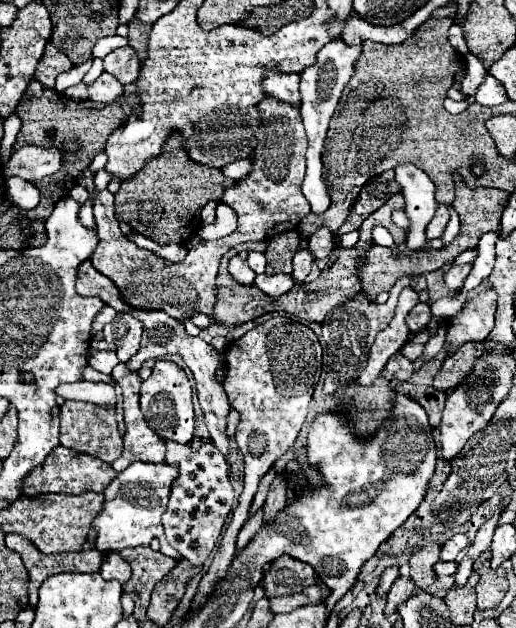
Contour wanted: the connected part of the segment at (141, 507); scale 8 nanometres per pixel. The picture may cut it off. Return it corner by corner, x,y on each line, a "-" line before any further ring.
133,462
129,468
125,468
111,486
107,486
105,494
105,508
99,518
95,518
93,528
97,530
97,542
95,546
101,552
111,552
111,550
123,550
129,546
149,546
153,538
161,542
161,552
171,558
181,558
181,554
167,542
161,516
169,504
169,494
171,486
179,474
179,466
175,464
143,464
143,462

